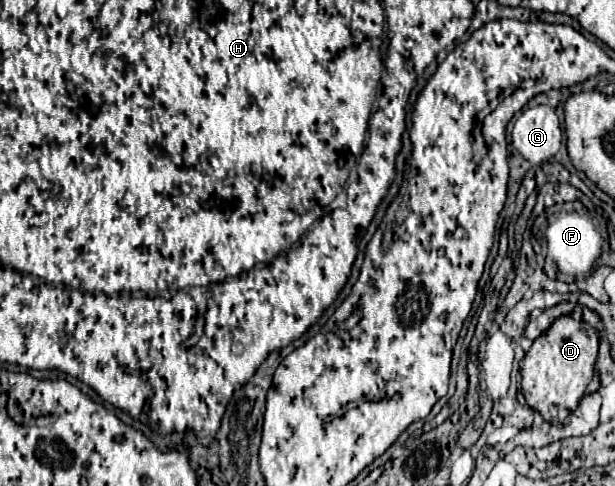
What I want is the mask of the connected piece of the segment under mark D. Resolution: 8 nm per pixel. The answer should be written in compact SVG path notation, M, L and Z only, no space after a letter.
M562 316L558 318L542 336L538 336L534 340L534 344L530 346L530 350L524 356L522 362L522 388L520 392L526 398L526 404L532 410L538 410L546 422L550 424L560 424L566 420L566 416L570 412L576 410L576 406L580 404L580 400L584 398L586 386L590 384L592 376L594 376L594 364L598 358L598 334L592 326L588 326L584 320L574 320L572 316Z

